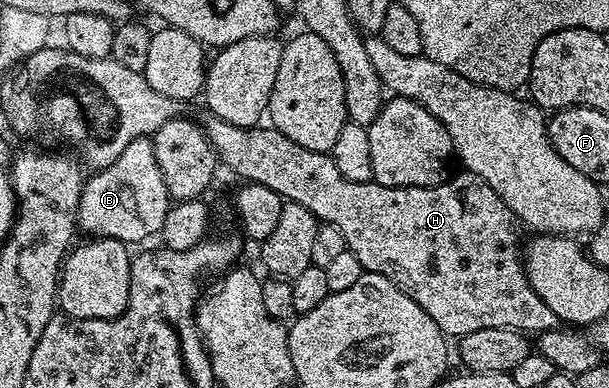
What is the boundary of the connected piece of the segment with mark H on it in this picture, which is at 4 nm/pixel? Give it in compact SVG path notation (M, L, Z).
M202 110L202 113L196 116L196 120L197 123L201 124L208 142L214 148L214 153L218 155L219 161L225 167L227 164L236 175L243 176L241 178L243 181L252 184L263 184L272 190L276 190L276 194L280 194L283 201L304 206L319 222L336 226L336 230L340 230L340 234L344 234L344 242L347 249L356 253L360 258L360 266L363 272L380 274L384 278L391 280L400 290L404 290L404 294L408 294L408 298L415 300L420 306L420 310L424 310L424 314L428 314L428 318L432 318L432 322L436 322L436 326L440 326L440 330L447 338L461 338L472 334L472 330L488 330L492 326L515 328L518 332L527 334L550 332L553 328L559 327L558 316L552 314L552 310L548 310L548 302L544 302L544 298L540 298L540 294L536 294L536 290L532 290L530 279L526 276L526 266L523 253L520 251L520 244L518 248L519 225L516 223L514 213L502 201L500 194L496 194L496 190L492 190L492 186L488 186L488 182L484 182L484 178L462 170L459 171L459 176L451 175L443 180L442 183L433 184L427 188L389 188L373 182L348 182L348 178L344 178L344 174L340 174L340 170L336 170L336 162L333 155L317 152L316 150L304 150L304 146L300 146L297 142L292 142L292 138L280 134L273 126L255 126L253 128L232 126L232 122L224 122L209 110Z

